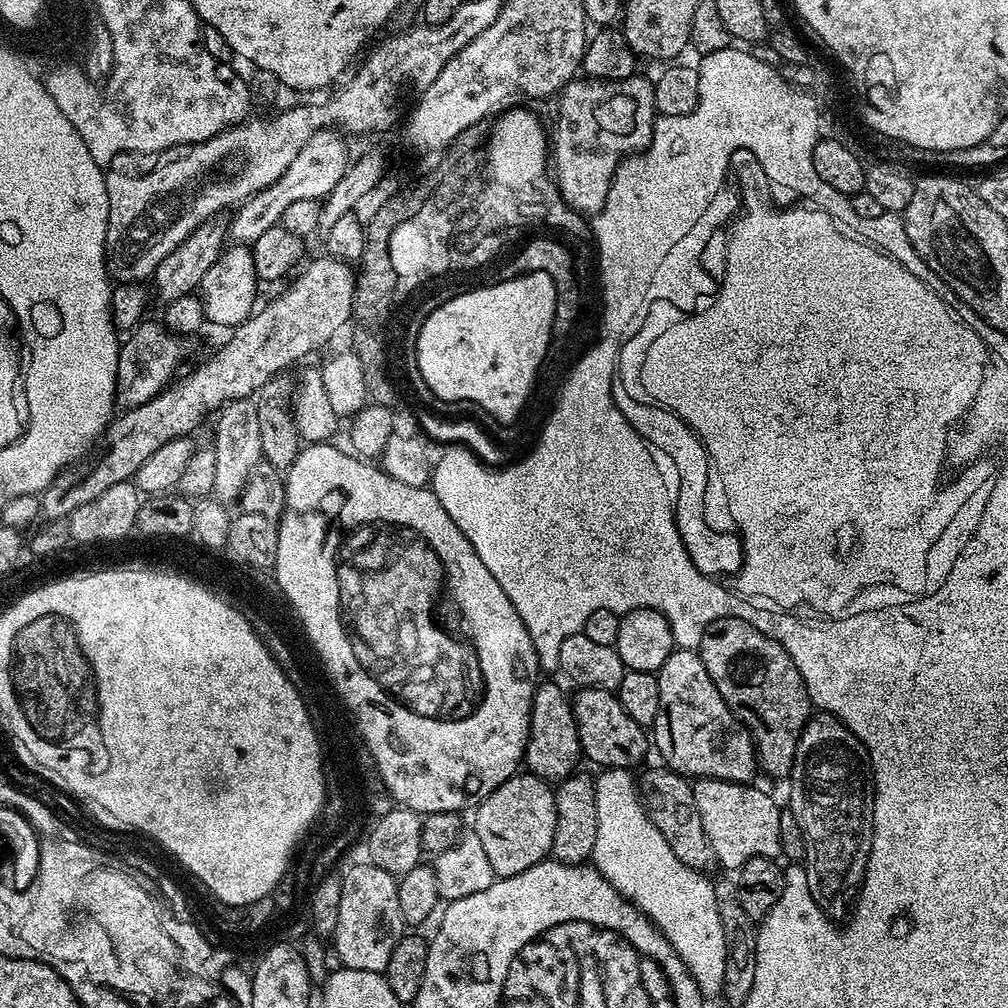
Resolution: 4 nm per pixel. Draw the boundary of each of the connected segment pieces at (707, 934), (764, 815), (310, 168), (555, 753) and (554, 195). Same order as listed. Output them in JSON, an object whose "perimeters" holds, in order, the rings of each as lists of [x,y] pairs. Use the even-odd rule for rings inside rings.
{"perimeters":[[[[606,768],[595,777],[596,781],[596,805],[598,806],[598,838],[594,838],[594,850],[592,851],[591,863],[608,879],[610,886],[614,886],[614,890],[622,893],[628,901],[636,907],[642,914],[646,914],[648,919],[655,924],[664,937],[670,942],[670,946],[674,946],[674,950],[678,954],[678,958],[682,958],[682,962],[688,968],[688,972],[694,978],[694,982],[700,987],[700,992],[706,998],[712,996],[719,997],[724,990],[724,973],[726,971],[726,938],[723,937],[722,919],[719,917],[719,910],[716,908],[715,888],[713,881],[708,881],[703,871],[686,866],[678,858],[678,854],[674,854],[674,850],[670,846],[670,842],[666,842],[666,838],[662,838],[662,834],[658,830],[658,826],[654,826],[654,822],[649,818],[644,810],[643,803],[639,795],[632,794],[628,796],[628,783],[633,783],[634,776],[627,768]]],[[[697,779],[693,783],[695,805],[710,839],[713,857],[726,868],[739,870],[754,857],[777,859],[781,855],[781,807],[754,784]]],[[[324,128],[314,134],[314,138],[310,138],[310,142],[302,146],[302,150],[298,150],[294,162],[286,166],[284,173],[270,187],[255,192],[231,213],[233,216],[228,224],[228,235],[233,245],[252,245],[255,240],[262,238],[262,234],[266,234],[266,230],[277,227],[283,221],[286,210],[294,202],[320,202],[334,190],[334,186],[338,185],[339,179],[350,165],[348,144],[336,132],[339,131]]],[[[537,683],[532,699],[528,744],[524,748],[523,763],[526,768],[528,764],[527,771],[543,780],[559,782],[577,771],[579,760],[582,760],[580,739],[569,697],[564,697],[556,684]]],[[[519,106],[506,111],[497,117],[494,127],[490,130],[490,144],[492,155],[492,172],[500,176],[504,184],[512,184],[524,200],[536,200],[544,212],[548,212],[548,220],[552,224],[560,224],[560,228],[572,228],[572,232],[586,232],[591,229],[589,221],[575,209],[569,207],[561,195],[555,181],[546,172],[548,163],[548,136],[539,120],[525,107]]]]}

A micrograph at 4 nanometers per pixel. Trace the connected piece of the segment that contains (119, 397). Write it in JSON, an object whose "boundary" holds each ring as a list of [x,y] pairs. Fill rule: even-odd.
{"boundary":[[[145,319],[131,329],[132,336],[121,343],[116,367],[116,395],[114,404],[117,409],[131,410],[150,402],[158,393],[173,383],[177,375],[176,367],[184,360],[181,337],[170,334],[163,323]]]}

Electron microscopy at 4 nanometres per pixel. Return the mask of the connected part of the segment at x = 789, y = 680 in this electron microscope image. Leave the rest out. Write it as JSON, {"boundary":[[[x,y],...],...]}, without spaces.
{"boundary":[[[722,618],[704,631],[698,649],[706,674],[718,686],[718,694],[756,741],[758,764],[772,776],[787,777],[792,771],[800,731],[808,725],[814,705],[798,666],[778,642],[762,634],[750,622]]]}

